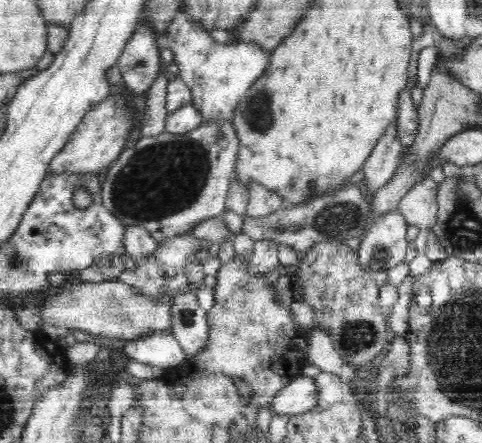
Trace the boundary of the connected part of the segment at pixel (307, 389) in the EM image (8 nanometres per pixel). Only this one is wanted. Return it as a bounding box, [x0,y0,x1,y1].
[271,375,316,415]

